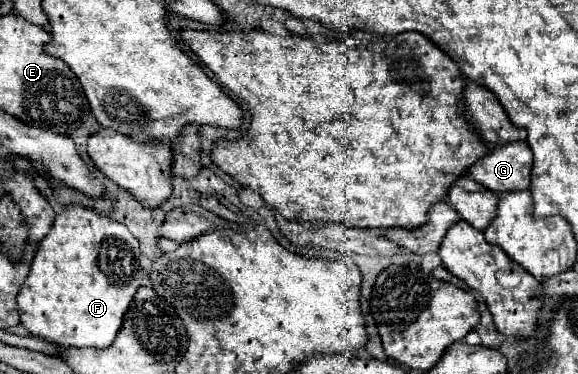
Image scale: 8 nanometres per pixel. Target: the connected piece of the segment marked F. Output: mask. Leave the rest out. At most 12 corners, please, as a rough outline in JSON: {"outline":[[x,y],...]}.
{"outline":[[69,205],[19,291],[21,325],[111,347],[141,285],[131,231]]}

